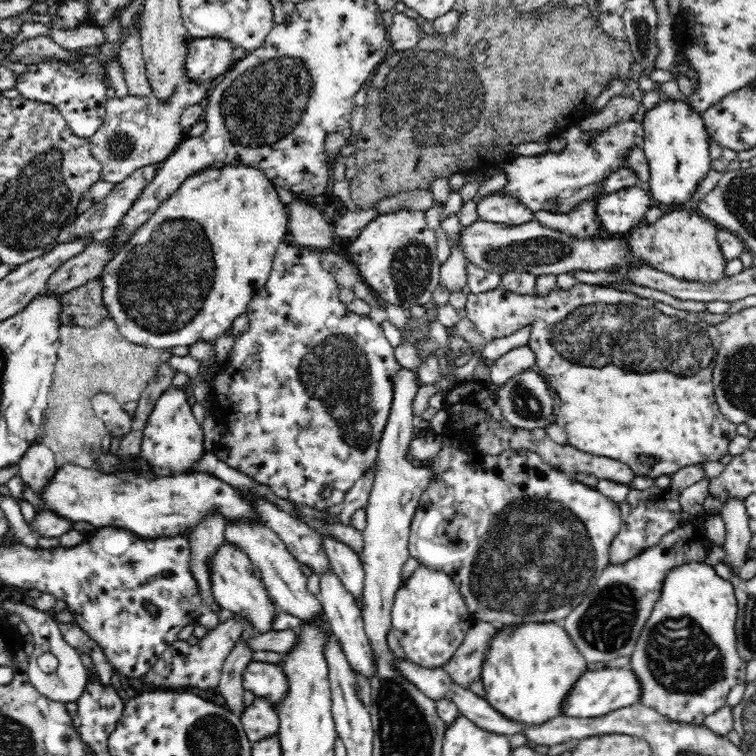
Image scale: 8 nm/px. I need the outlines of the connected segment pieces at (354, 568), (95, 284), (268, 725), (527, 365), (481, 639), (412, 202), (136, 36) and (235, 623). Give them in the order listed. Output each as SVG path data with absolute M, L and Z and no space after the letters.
M320 535L322 535L322 541L324 541L324 549L326 549L331 570L353 594L358 608L362 609L362 590L365 572L360 555L347 544L334 540L331 536Z
M100 278L61 296L60 322L67 327L95 327L111 319L103 303L104 285Z
M256 697L239 717L245 735L252 743L279 733L279 708L266 699Z
M529 345L513 348L494 361L490 368L491 382L488 386L490 390L495 390L498 385L504 384L515 374L532 368L536 368L535 354Z
M473 621L463 644L441 667L448 673L448 677L464 689L469 689L472 682L480 682L490 644L501 628L494 623Z
M410 190L410 192L400 192L396 196L379 200L372 210L378 210L379 215L405 209L425 212L433 206L432 204L434 204L434 198L429 190Z
M134 23L128 24L126 38L121 42L119 64L128 85L128 95L150 96L152 87L146 76L146 67L140 47L140 29Z
M234 613L231 619L208 631L206 636L194 646L182 640L170 644L158 662L143 676L144 681L154 684L156 690L177 690L181 687L182 690L191 688L209 690L219 687L224 662L248 626L252 625L241 614Z

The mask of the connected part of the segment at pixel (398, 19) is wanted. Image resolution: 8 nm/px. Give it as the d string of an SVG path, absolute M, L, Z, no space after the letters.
M394 12L392 24L387 28L390 50L411 49L425 35L421 20L412 19L404 13Z

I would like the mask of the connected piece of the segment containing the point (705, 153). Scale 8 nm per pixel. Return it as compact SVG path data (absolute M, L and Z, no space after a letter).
M663 96L653 109L643 115L641 122L644 127L644 144L642 144L641 150L646 155L648 167L650 167L650 180L644 183L645 188L649 190L649 195L658 201L664 210L690 205L690 200L698 185L708 176L710 170L713 170L709 152L712 140L705 127L702 113L694 110L683 99L674 101Z

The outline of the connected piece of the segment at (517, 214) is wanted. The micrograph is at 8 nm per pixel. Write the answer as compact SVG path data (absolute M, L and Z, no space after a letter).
M510 195L477 199L477 212L485 222L520 225L534 221L534 212Z

